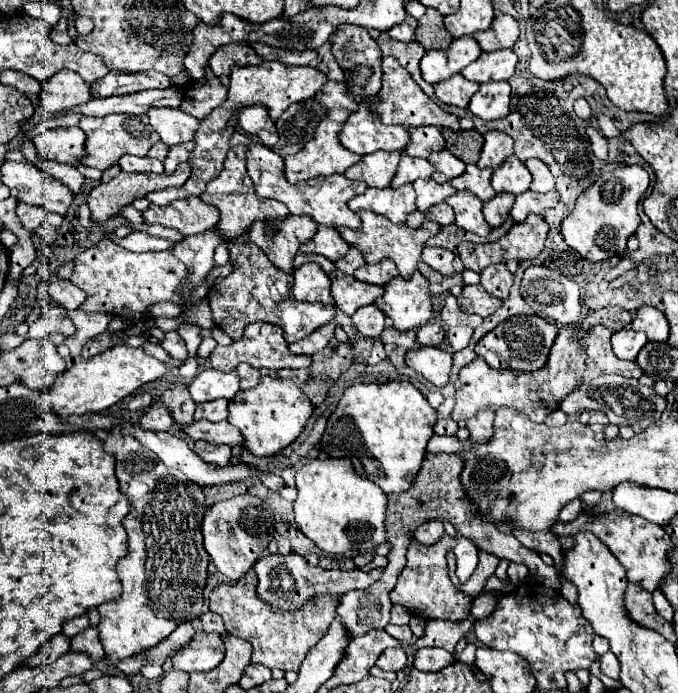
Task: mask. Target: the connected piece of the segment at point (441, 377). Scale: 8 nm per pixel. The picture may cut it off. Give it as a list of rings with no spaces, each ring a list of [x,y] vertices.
[[[420,346],[418,350],[408,352],[406,364],[414,368],[418,374],[422,374],[428,382],[442,388],[448,384],[450,370],[452,370],[452,354],[434,348],[434,346]]]

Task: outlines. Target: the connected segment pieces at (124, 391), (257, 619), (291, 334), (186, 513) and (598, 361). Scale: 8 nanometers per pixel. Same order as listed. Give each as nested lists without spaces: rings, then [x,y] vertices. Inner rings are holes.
[[[116,344],[102,352],[100,356],[94,356],[90,360],[80,360],[72,364],[66,372],[62,372],[56,378],[56,384],[48,390],[46,398],[54,412],[60,416],[72,416],[72,414],[86,414],[86,412],[102,412],[116,404],[118,400],[134,394],[138,388],[142,388],[148,382],[154,382],[156,378],[162,378],[166,374],[166,364],[148,356],[142,348],[132,348],[128,344]]]
[[[250,570],[236,582],[224,582],[210,594],[210,610],[224,618],[226,632],[252,644],[250,664],[280,668],[284,672],[300,670],[306,652],[324,636],[336,616],[340,600],[312,600],[304,612],[276,612],[256,596],[256,574]]]
[[[232,242],[228,244],[228,252],[236,268],[230,272],[230,276],[226,276],[226,280],[218,282],[216,288],[212,288],[208,294],[216,326],[226,330],[232,340],[238,340],[250,322],[270,322],[278,324],[284,330],[286,342],[298,342],[334,318],[336,312],[334,306],[298,302],[290,290],[294,276],[284,274],[276,266],[272,266],[272,262],[264,256],[264,252],[260,252],[256,244]]]
[[[118,426],[110,430],[110,438],[104,442],[104,448],[108,454],[116,458],[116,476],[120,482],[120,490],[132,502],[132,512],[124,518],[130,554],[118,562],[122,596],[114,602],[106,602],[98,606],[100,612],[98,632],[104,648],[102,664],[116,666],[124,658],[150,650],[152,646],[162,642],[168,634],[172,634],[182,622],[188,622],[202,614],[204,610],[202,590],[206,584],[206,568],[210,558],[204,552],[200,540],[200,520],[204,516],[202,488],[198,484],[192,484],[190,480],[184,480],[182,472],[166,468],[164,462],[152,450],[144,448],[134,436],[120,434]]]
[[[564,326],[552,346],[552,352],[548,356],[548,364],[540,372],[522,374],[522,372],[496,372],[494,368],[488,368],[484,360],[474,358],[468,366],[460,370],[460,380],[456,386],[456,406],[452,410],[452,420],[470,420],[480,410],[492,408],[494,412],[498,408],[514,408],[528,416],[532,422],[544,422],[550,412],[554,412],[560,402],[572,392],[572,388],[584,380],[592,380],[602,374],[618,374],[624,378],[640,378],[642,372],[636,368],[636,362],[624,362],[614,356],[610,346],[612,332],[604,326],[594,326],[588,334],[580,332],[580,326],[568,328]]]

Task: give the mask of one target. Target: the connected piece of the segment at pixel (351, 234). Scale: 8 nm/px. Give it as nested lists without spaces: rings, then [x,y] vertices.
[[[358,212],[360,218],[362,218],[362,228],[360,230],[350,230],[350,228],[338,228],[338,232],[344,236],[344,240],[350,244],[350,246],[356,246],[360,248],[360,252],[364,254],[366,262],[368,264],[378,264],[380,260],[384,258],[390,258],[396,262],[398,270],[400,270],[400,276],[410,280],[414,270],[418,268],[418,262],[420,262],[420,254],[428,242],[428,238],[436,236],[440,232],[440,224],[424,224],[424,228],[418,228],[418,230],[412,230],[410,226],[406,224],[388,224],[388,220],[384,220],[384,216],[376,216],[372,212]]]

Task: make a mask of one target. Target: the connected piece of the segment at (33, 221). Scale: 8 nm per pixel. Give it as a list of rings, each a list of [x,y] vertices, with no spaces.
[[[18,204],[16,216],[18,216],[22,228],[26,228],[28,232],[34,232],[34,230],[38,230],[42,226],[42,222],[46,218],[46,212],[44,212],[44,208],[36,208],[36,206],[28,206],[28,204]]]

